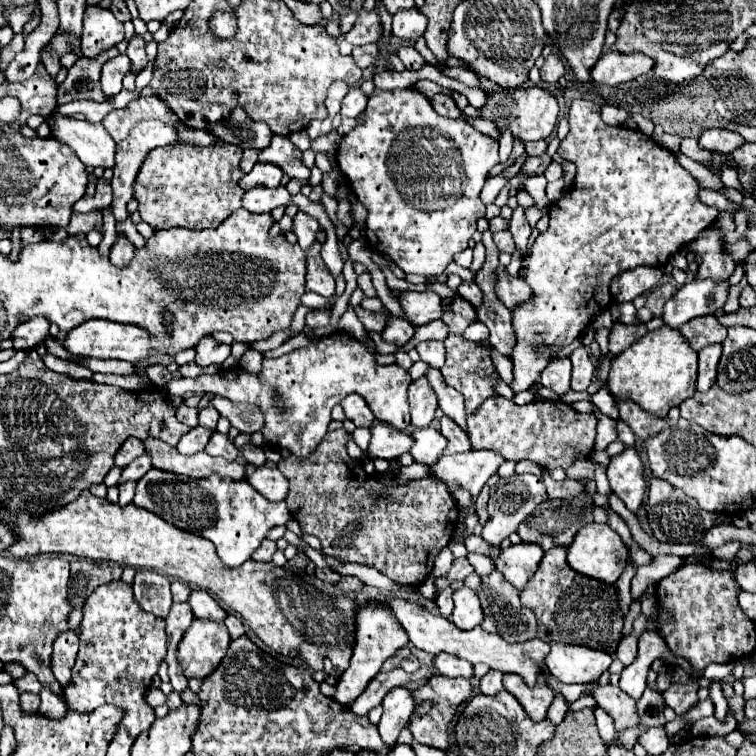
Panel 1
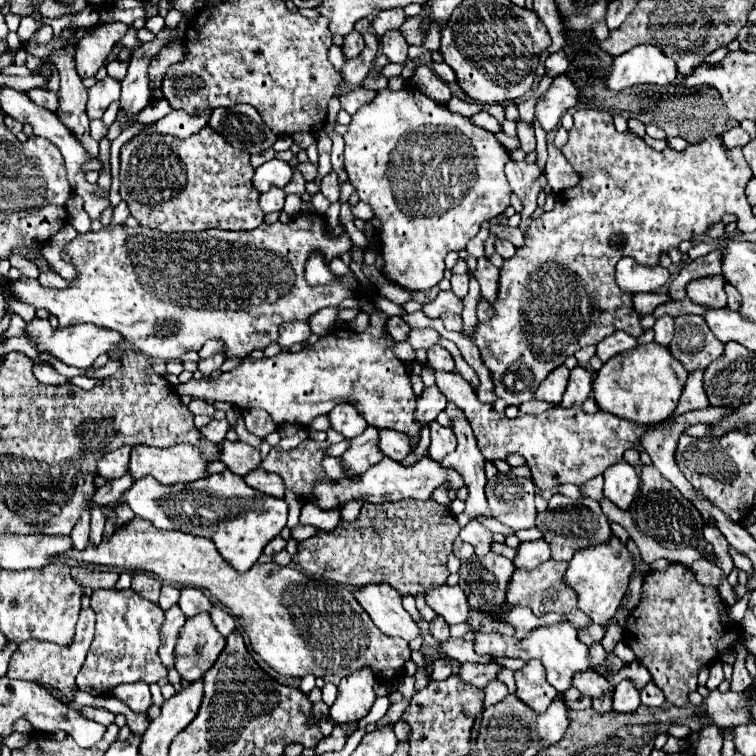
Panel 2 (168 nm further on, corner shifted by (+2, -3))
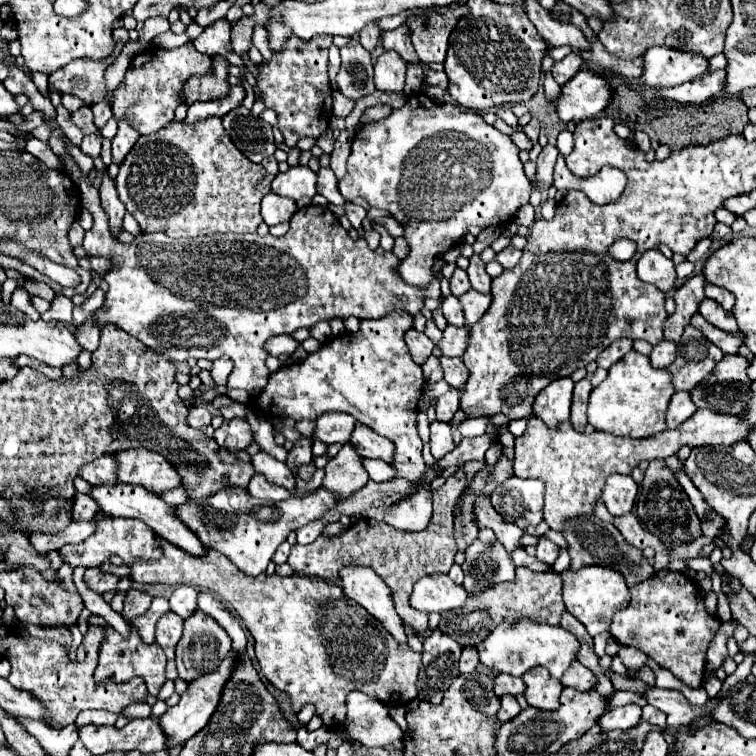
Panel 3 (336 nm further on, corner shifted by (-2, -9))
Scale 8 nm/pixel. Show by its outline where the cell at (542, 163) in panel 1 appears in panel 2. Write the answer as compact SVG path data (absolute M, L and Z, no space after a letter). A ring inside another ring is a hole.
M548 144L548 162L546 162L544 174L548 178L548 186L554 192L562 192L566 188L572 188L578 180L576 172L572 170L568 160L562 156L562 152L554 144Z

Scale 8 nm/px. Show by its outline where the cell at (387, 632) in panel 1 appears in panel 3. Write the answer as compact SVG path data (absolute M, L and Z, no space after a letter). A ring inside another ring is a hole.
M354 690L352 694L348 694L346 706L348 706L346 722L340 728L340 732L336 732L340 738L360 742L362 746L368 748L386 744L402 748L404 734L398 728L398 724L390 718L388 708L384 704L378 704L366 694Z

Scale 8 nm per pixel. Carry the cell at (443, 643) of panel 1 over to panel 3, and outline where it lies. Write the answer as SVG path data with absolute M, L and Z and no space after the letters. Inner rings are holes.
M344 566L340 570L340 584L342 584L342 592L346 598L366 608L376 620L384 624L384 628L398 642L406 642L402 620L394 610L394 602L388 592L388 586L384 586L382 578L372 568Z

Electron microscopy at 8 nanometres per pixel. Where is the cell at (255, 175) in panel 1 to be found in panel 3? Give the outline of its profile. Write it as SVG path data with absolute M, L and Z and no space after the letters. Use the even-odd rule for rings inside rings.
M292 166L288 172L280 172L272 182L272 192L300 200L304 196L316 196L316 174L308 166Z

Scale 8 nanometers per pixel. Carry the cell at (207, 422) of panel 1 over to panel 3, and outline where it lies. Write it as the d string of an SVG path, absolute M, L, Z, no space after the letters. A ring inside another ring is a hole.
M194 406L194 408L190 408L188 424L190 424L192 428L204 428L204 426L210 424L210 420L212 420L212 416L210 416L210 412L208 412L204 406Z

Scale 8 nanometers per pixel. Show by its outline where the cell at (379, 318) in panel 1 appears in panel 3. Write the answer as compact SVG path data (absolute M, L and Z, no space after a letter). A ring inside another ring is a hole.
M414 328L408 330L406 344L408 344L408 348L410 348L412 360L414 360L418 366L422 366L422 364L428 360L428 356L432 354L432 350L434 350L434 344L430 342L430 338L428 338L426 334L422 334L422 332L416 332Z

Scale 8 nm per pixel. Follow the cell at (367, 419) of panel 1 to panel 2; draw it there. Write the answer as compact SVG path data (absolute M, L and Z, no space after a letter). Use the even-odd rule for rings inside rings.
M342 402L338 404L330 414L330 422L332 428L342 432L346 438L354 438L360 436L360 432L364 432L364 428L368 428L366 420L356 412L356 408L352 408L352 404Z

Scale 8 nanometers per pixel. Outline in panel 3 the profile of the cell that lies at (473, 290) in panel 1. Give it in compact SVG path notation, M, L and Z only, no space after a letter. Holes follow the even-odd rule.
M462 268L454 270L454 274L450 278L450 290L454 296L462 296L464 292L470 290L470 280L468 280L466 270L462 270Z

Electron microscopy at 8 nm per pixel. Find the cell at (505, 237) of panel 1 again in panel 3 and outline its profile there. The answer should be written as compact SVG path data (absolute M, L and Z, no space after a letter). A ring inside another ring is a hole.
M508 246L508 248L504 248L502 252L496 254L496 260L498 260L504 268L514 268L514 266L518 264L520 256L522 256L522 250L516 250L514 246Z

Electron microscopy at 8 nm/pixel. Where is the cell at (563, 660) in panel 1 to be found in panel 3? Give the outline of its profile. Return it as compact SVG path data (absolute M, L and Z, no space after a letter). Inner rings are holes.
M518 618L514 622L504 620L502 624L498 624L492 630L492 634L484 642L478 644L478 652L480 652L480 662L486 668L498 670L500 674L522 676L526 670L534 666L544 666L550 670L554 678L560 680L564 670L568 670L568 666L576 660L578 642L576 638L572 638L572 634L568 634L568 630L560 626L550 626L550 624Z

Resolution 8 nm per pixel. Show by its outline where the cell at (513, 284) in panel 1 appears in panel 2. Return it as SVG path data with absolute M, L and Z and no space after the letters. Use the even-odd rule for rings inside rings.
M482 256L482 258L478 258L478 268L474 270L474 276L480 282L482 296L490 304L494 304L498 298L498 288L500 288L500 270L486 256Z

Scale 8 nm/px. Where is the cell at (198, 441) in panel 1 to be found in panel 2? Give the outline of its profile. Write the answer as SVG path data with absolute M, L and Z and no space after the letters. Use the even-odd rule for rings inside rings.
M212 420L210 424L206 424L204 428L200 428L200 434L202 434L202 438L206 438L208 442L214 442L214 444L218 444L220 440L224 440L226 438L226 432L228 432L228 420Z

